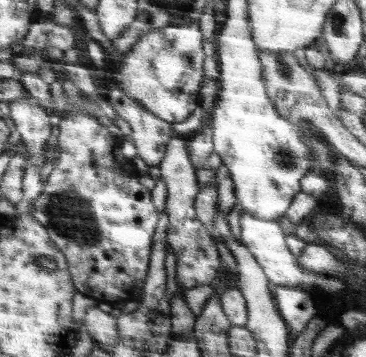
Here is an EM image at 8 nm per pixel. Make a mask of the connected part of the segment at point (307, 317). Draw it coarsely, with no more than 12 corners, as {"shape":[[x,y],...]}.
{"shape":[[275,286],[281,316],[299,335],[317,312],[316,296]]}

